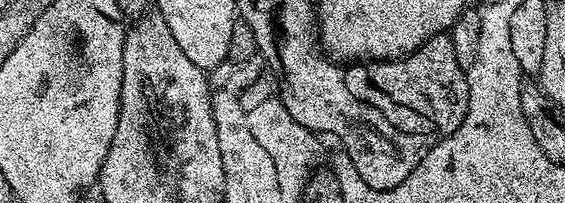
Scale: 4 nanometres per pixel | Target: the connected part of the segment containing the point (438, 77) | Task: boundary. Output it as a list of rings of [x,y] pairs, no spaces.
[[[450,35],[430,36],[416,52],[398,61],[397,66],[368,66],[363,62],[350,65],[350,75],[355,75],[353,86],[360,99],[370,104],[381,130],[395,136],[395,128],[413,130],[419,134],[444,132],[447,136],[461,126],[469,106],[469,86],[464,68],[457,66]]]

